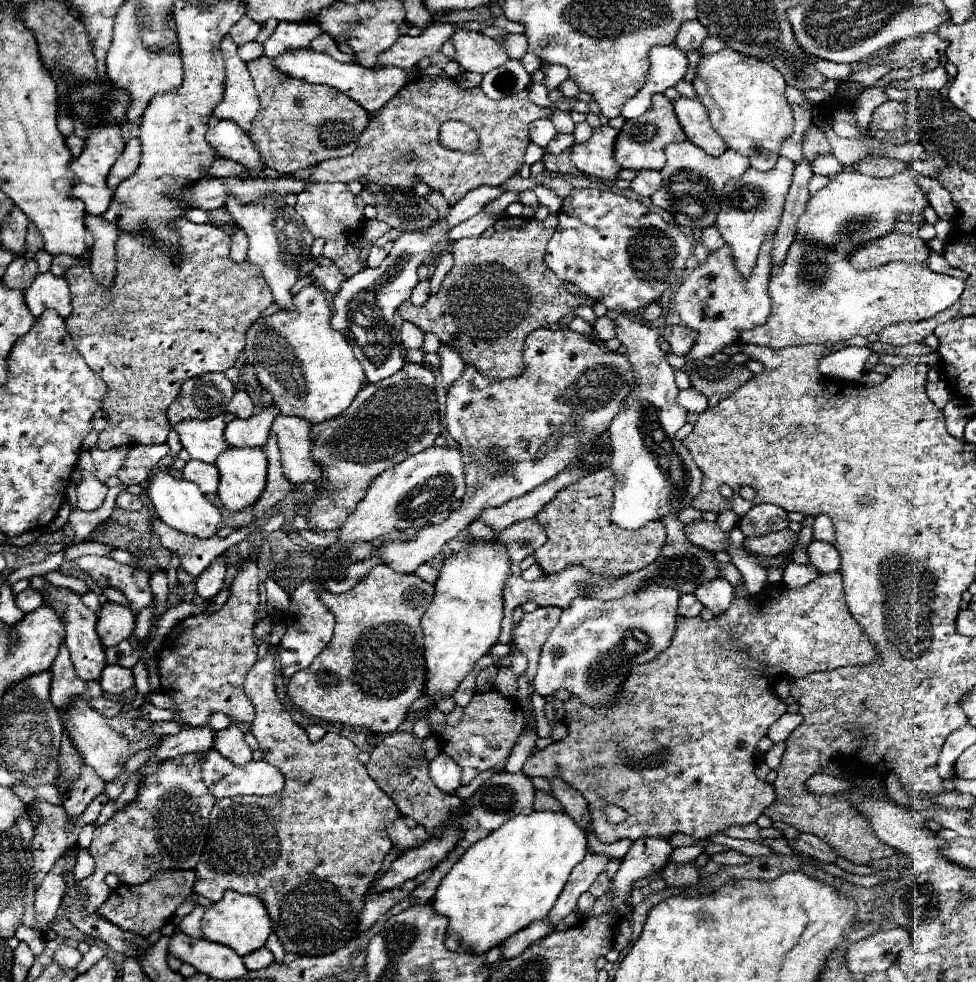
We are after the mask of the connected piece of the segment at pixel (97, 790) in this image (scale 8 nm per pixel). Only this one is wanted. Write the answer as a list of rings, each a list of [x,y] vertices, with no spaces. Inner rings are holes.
[[[83,766],[71,788],[73,790],[63,798],[61,806],[69,818],[77,818],[85,812],[89,802],[105,790],[105,780],[101,780],[89,766]]]

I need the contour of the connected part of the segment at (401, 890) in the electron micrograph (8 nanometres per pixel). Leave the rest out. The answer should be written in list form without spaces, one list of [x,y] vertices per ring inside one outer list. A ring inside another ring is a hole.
[[[409,880],[409,882],[405,882],[405,884],[401,884],[401,886],[393,888],[393,890],[387,890],[387,892],[367,892],[363,896],[365,908],[361,912],[357,932],[369,930],[389,908],[393,908],[397,902],[401,902],[405,896],[409,896],[415,886],[417,886],[417,882]]]

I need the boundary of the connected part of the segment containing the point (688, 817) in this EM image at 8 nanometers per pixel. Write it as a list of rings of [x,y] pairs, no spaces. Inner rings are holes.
[[[839,572],[821,574],[801,588],[769,584],[759,594],[751,594],[745,584],[739,584],[727,612],[711,620],[677,616],[671,646],[655,660],[635,666],[613,704],[589,706],[571,696],[565,702],[567,738],[533,754],[525,762],[523,774],[529,778],[559,776],[577,788],[589,802],[593,832],[603,844],[621,838],[669,838],[677,832],[707,840],[729,826],[755,822],[775,800],[773,786],[755,776],[757,746],[767,736],[767,728],[787,712],[787,704],[773,692],[775,680],[781,676],[797,680],[811,672],[865,666],[875,660],[879,660],[879,652],[853,620]],[[611,804],[627,812],[623,822],[607,822],[605,808]]]

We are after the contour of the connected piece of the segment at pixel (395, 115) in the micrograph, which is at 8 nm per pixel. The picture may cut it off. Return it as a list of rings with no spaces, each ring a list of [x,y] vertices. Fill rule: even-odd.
[[[439,74],[421,76],[383,108],[377,118],[371,118],[357,150],[345,158],[319,162],[307,180],[317,182],[349,182],[389,184],[411,188],[415,180],[439,190],[453,206],[467,192],[479,186],[501,186],[523,166],[525,148],[529,144],[527,124],[537,118],[551,116],[547,108],[535,106],[527,98],[527,90],[505,100],[487,98],[481,88],[465,90],[457,80]],[[445,120],[461,120],[479,134],[479,150],[475,154],[451,152],[439,144],[439,126]]]

